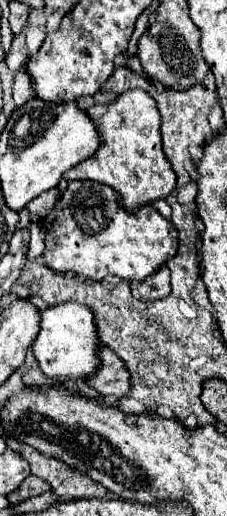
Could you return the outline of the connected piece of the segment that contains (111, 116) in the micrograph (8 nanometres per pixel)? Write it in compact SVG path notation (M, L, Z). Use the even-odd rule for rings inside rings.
M128 90L112 104L96 104L86 110L100 134L98 152L64 174L66 180L96 180L122 196L126 210L138 212L154 200L168 198L176 188L176 174L162 150L160 112L156 100L144 90Z

